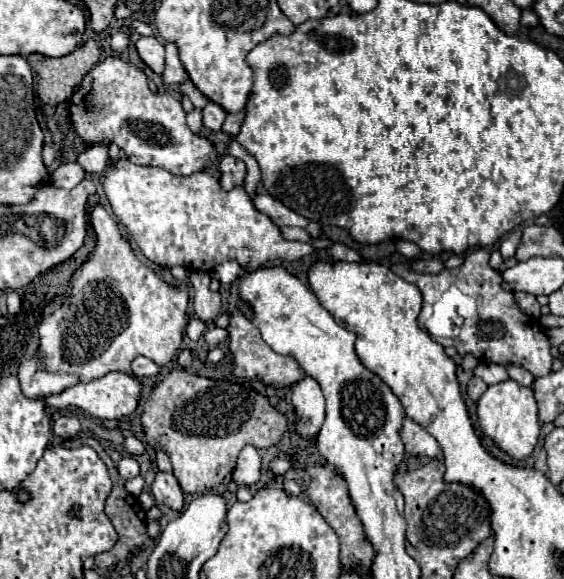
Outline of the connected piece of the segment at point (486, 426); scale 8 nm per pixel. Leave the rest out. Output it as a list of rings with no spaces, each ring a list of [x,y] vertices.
[[[512,379],[490,385],[478,401],[476,415],[482,433],[490,437],[494,445],[500,447],[504,453],[508,453],[512,459],[520,461],[532,455],[540,435],[540,423],[538,423],[538,405],[530,387],[524,387]]]

